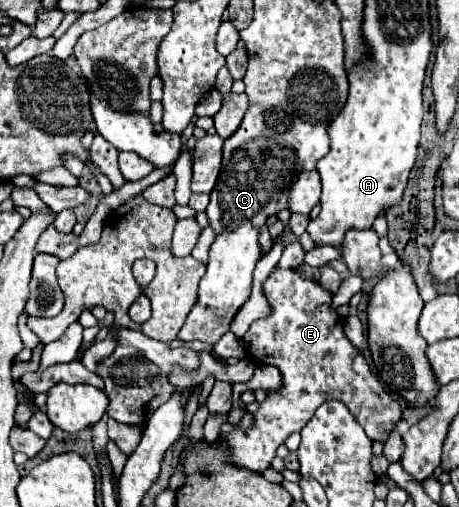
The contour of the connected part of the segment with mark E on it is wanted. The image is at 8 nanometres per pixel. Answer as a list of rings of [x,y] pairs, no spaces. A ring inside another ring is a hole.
[[[283,268],[271,270],[263,284],[263,294],[269,300],[273,314],[249,326],[243,336],[243,346],[253,364],[275,366],[281,372],[281,386],[279,390],[267,392],[267,398],[253,414],[255,422],[249,430],[223,434],[223,444],[229,450],[229,464],[263,472],[271,466],[277,446],[281,446],[293,432],[299,432],[327,400],[343,402],[363,426],[365,434],[383,444],[401,420],[401,406],[373,376],[361,350],[357,350],[343,334],[343,320],[331,310],[333,294],[299,272]],[[349,380],[351,386],[355,380],[355,390],[349,390]]]

